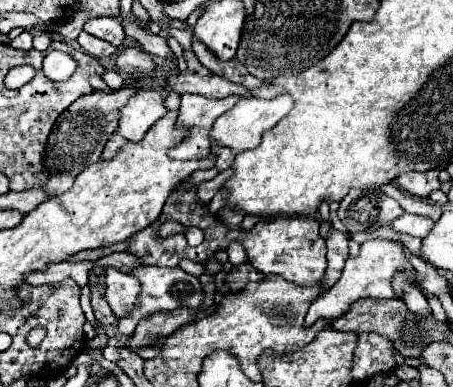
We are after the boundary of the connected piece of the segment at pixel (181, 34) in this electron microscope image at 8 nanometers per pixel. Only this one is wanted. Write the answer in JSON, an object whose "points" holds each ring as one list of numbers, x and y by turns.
{"points":[[166,29,166,33,168,35,172,35,172,37,176,37,178,39,178,43,182,45,182,49,190,49,190,45,192,45,192,33,190,31,186,31,186,29]]}

